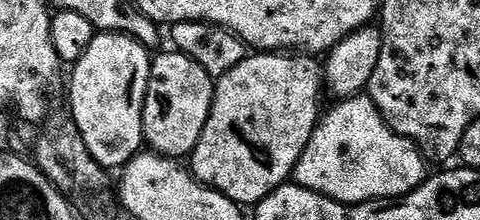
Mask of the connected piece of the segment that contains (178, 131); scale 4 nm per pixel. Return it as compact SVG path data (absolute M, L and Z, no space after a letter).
M159 53L150 63L150 83L142 109L142 137L153 153L182 160L185 154L186 157L193 155L204 132L204 124L208 124L216 80L192 60L192 56L169 53Z

